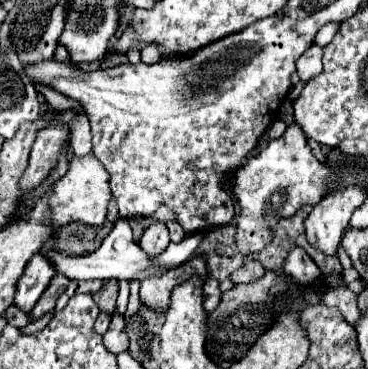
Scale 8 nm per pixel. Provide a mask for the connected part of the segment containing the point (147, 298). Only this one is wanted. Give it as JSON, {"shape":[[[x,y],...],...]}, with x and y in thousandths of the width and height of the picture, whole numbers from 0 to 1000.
{"shape":[[[522,699],[516,710],[505,710],[500,721],[484,721],[478,732],[435,748],[435,753],[402,753],[380,770],[380,813],[413,835],[418,846],[440,846],[457,840],[462,824],[462,802],[467,802],[467,780],[478,780],[478,770],[489,764],[511,764],[527,743],[543,743],[543,759],[560,759],[560,715],[543,699]]]}

